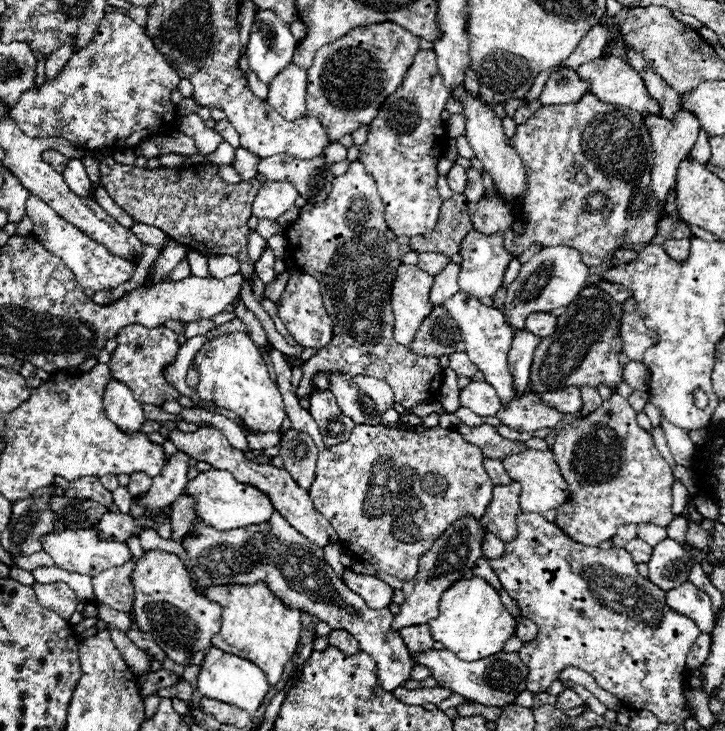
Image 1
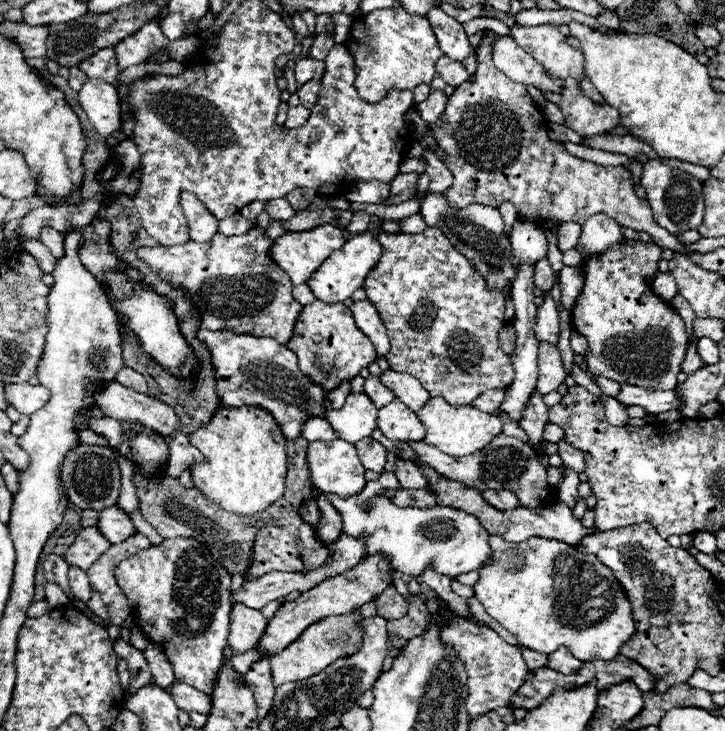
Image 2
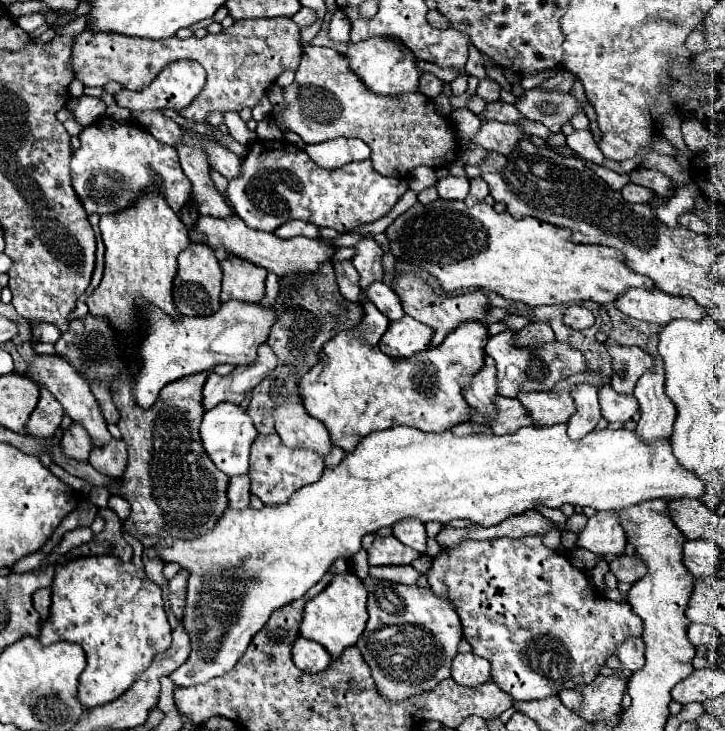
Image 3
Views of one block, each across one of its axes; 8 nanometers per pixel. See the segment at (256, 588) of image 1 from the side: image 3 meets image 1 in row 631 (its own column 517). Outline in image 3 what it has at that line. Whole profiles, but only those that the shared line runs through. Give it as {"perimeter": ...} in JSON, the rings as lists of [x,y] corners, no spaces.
{"perimeter":[[[438,198],[436,202],[432,204],[420,204],[416,202],[410,210],[406,210],[404,214],[400,214],[386,230],[386,238],[388,238],[388,246],[390,246],[390,254],[396,258],[396,262],[408,262],[408,264],[414,264],[416,268],[420,270],[426,270],[428,274],[432,274],[444,292],[454,292],[454,290],[462,290],[462,288],[478,288],[478,290],[490,290],[490,292],[496,292],[500,294],[502,298],[506,300],[520,300],[528,306],[544,306],[544,304],[562,304],[562,302],[586,302],[586,300],[592,300],[592,302],[598,302],[598,304],[610,304],[618,298],[618,294],[622,294],[628,286],[634,286],[634,288],[654,288],[654,282],[650,282],[650,278],[646,276],[640,276],[636,272],[632,272],[624,260],[622,260],[622,254],[614,248],[608,248],[608,246],[598,246],[598,244],[572,244],[570,242],[570,232],[566,228],[560,228],[560,226],[550,226],[550,224],[544,224],[544,222],[538,222],[536,218],[522,218],[522,220],[516,220],[512,218],[508,212],[502,212],[498,214],[492,206],[488,206],[486,202],[480,202],[476,204],[474,208],[468,208],[464,204],[464,200],[442,200]]]}

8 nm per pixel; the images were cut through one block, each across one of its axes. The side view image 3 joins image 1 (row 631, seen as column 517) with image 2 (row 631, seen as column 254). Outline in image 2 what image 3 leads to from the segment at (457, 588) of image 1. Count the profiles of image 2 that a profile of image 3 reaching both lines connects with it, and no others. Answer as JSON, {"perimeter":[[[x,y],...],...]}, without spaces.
{"perimeter":[[[490,536],[490,548],[494,552],[494,564],[478,570],[480,580],[474,584],[474,594],[494,620],[516,636],[520,646],[542,654],[552,654],[558,646],[566,646],[582,662],[614,660],[614,656],[620,654],[620,646],[636,630],[632,610],[624,596],[624,588],[618,586],[612,570],[594,554],[586,554],[578,546],[566,542],[538,536],[520,544],[506,542],[502,536]]]}

